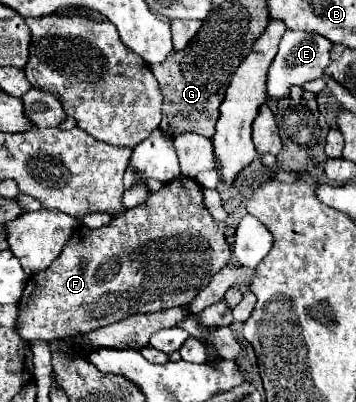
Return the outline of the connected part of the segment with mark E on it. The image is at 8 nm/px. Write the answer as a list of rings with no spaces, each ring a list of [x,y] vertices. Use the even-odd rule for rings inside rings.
[[[286,30],[286,34],[280,40],[280,50],[278,50],[276,58],[272,60],[272,66],[268,68],[268,76],[266,76],[268,102],[278,102],[278,100],[286,98],[290,94],[292,86],[304,86],[306,82],[320,78],[324,74],[326,66],[330,64],[330,50],[332,50],[332,42],[328,42],[324,36]]]

